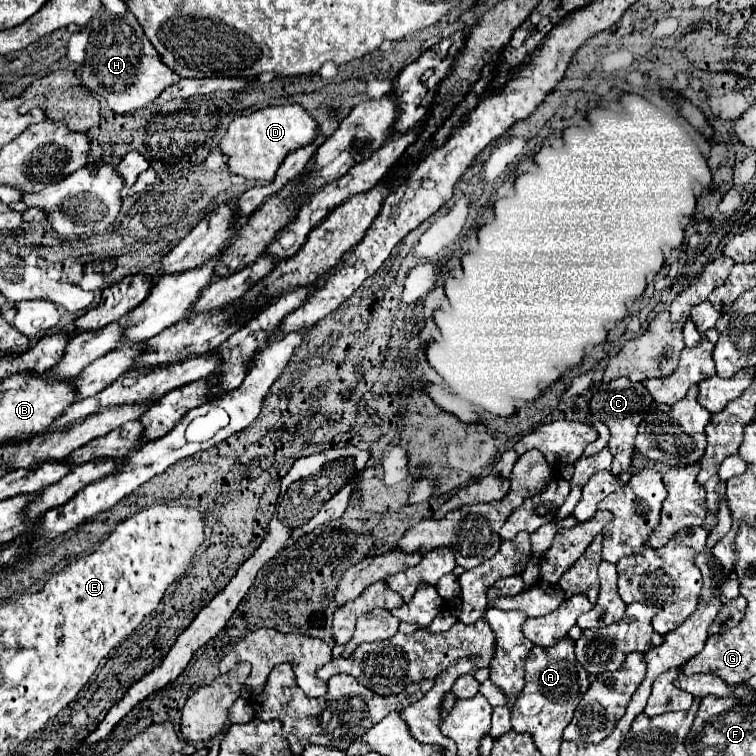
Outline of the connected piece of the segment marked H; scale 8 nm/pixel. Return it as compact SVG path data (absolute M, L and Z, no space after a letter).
M129 11L125 15L107 15L99 27L91 31L85 51L87 57L81 71L81 85L93 95L103 97L109 109L119 115L149 105L161 91L179 81L179 75L161 63L161 57L145 37L139 21Z

